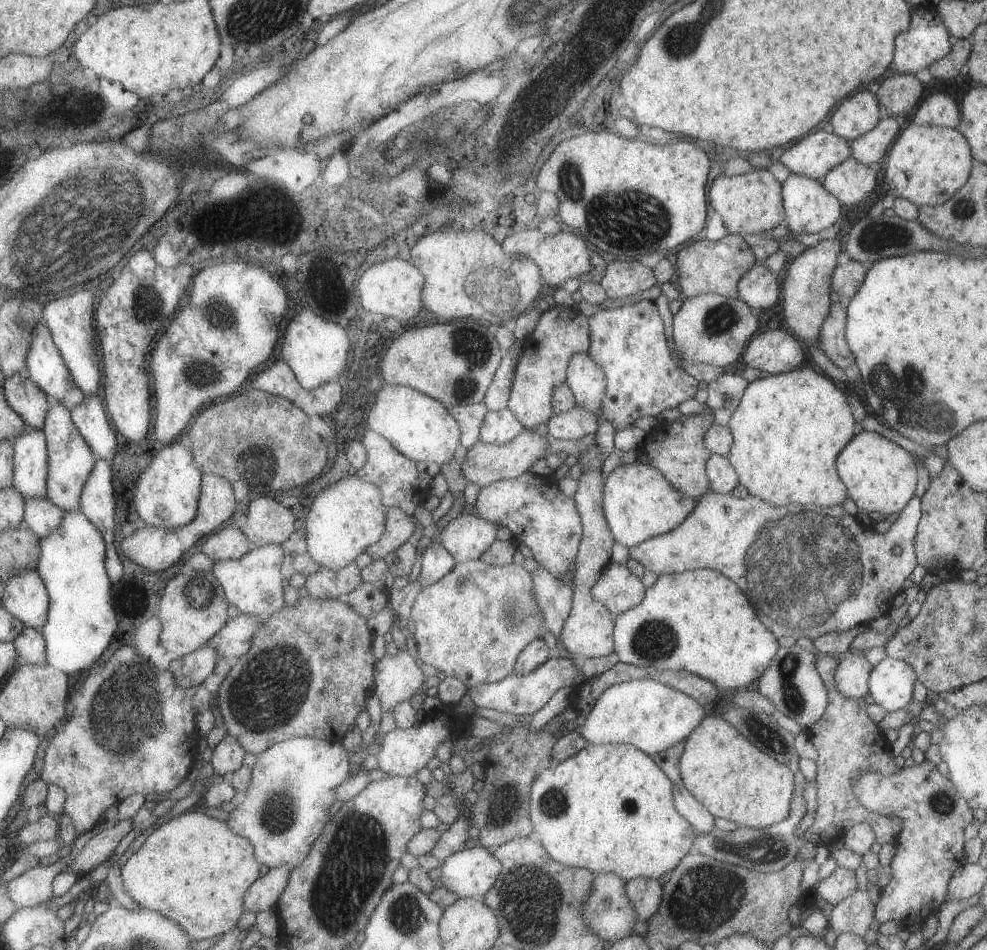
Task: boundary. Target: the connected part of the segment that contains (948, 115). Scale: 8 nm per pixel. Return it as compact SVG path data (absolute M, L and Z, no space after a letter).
M933 93L924 98L914 114L913 122L918 126L939 126L957 130L961 121L958 104L946 93Z

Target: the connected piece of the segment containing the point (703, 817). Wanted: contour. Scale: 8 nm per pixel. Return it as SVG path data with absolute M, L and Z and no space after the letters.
M684 784L680 789L673 786L673 797L677 811L693 826L696 834L707 835L712 832L715 827L714 817L689 793Z

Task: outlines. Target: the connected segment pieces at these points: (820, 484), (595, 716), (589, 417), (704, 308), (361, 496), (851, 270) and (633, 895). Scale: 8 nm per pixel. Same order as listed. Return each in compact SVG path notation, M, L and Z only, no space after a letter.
M812 366L795 368L785 373L773 374L747 384L738 408L727 424L733 434L731 453L727 456L750 495L774 506L807 505L833 507L849 498L847 486L839 477L836 461L840 451L854 438L854 416L834 379L820 374Z
M646 678L606 689L598 697L580 730L595 745L629 744L652 756L686 740L705 715L705 706L694 698Z
M580 406L567 413L556 412L547 426L552 436L564 440L580 440L598 432L597 418L589 410Z
M706 293L694 298L687 298L682 303L680 310L673 316L673 337L678 356L684 361L696 364L707 364L724 368L728 364L734 364L740 354L745 350L749 337L758 330L760 322L754 318L754 310L740 298L726 298L716 293Z
M353 472L353 476L338 484L326 487L312 505L306 519L308 528L308 552L324 567L345 569L358 560L372 545L385 537L389 524L389 509L384 491Z
M852 259L846 264L838 264L831 278L831 288L847 303L862 286L866 273L866 268Z
M638 877L625 883L625 893L633 903L637 920L648 922L660 906L663 886L658 879Z

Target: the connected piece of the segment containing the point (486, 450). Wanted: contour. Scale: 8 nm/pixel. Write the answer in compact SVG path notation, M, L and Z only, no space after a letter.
M527 429L524 434L521 434L516 440L505 445L497 445L480 441L476 446L464 452L464 472L470 483L478 486L487 487L495 482L500 482L506 479L513 479L527 473L531 468L542 460L548 450L548 440L540 434L534 434L532 429Z

